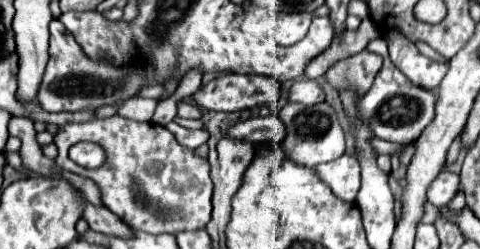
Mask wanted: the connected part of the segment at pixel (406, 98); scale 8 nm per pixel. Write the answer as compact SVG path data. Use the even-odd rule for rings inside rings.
M383 37L371 39L365 47L371 53L377 53L383 57L383 67L375 77L373 87L365 97L361 99L361 115L365 121L369 121L369 127L375 129L379 139L397 141L397 143L413 143L423 133L423 129L435 119L435 103L437 95L429 89L423 89L415 83L411 83L389 59L387 53L387 41Z

